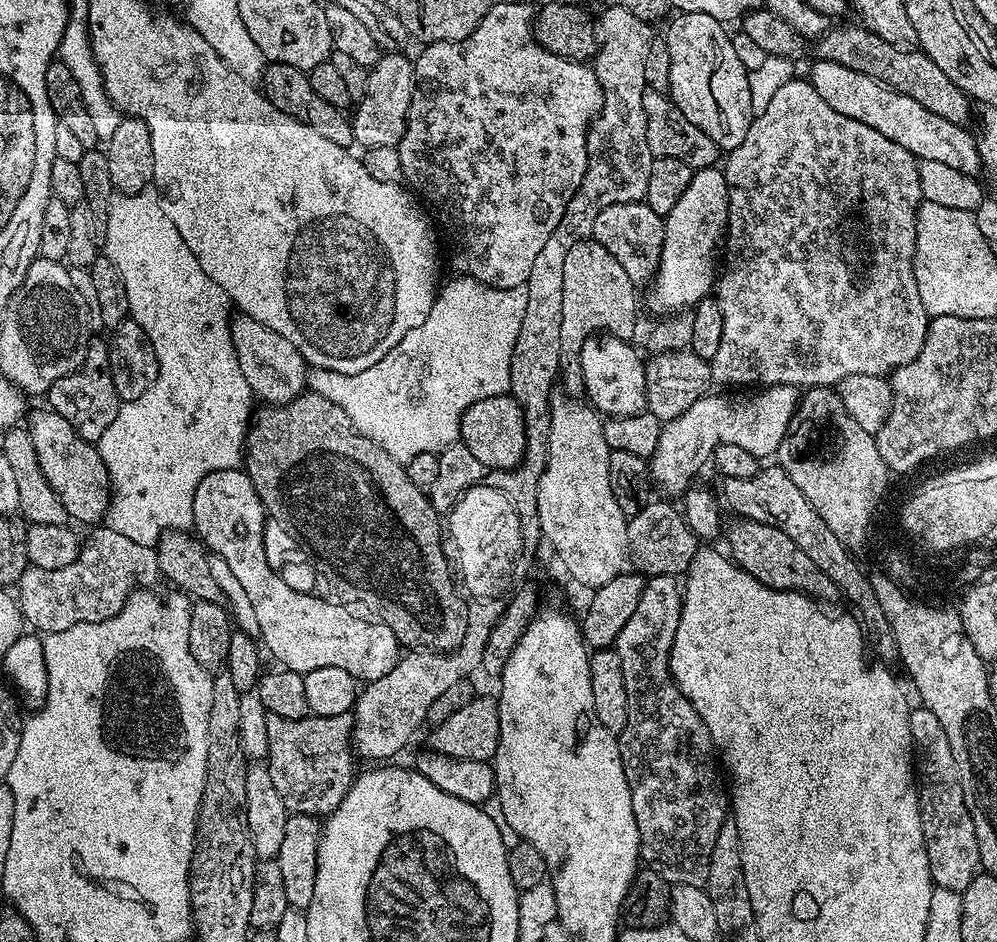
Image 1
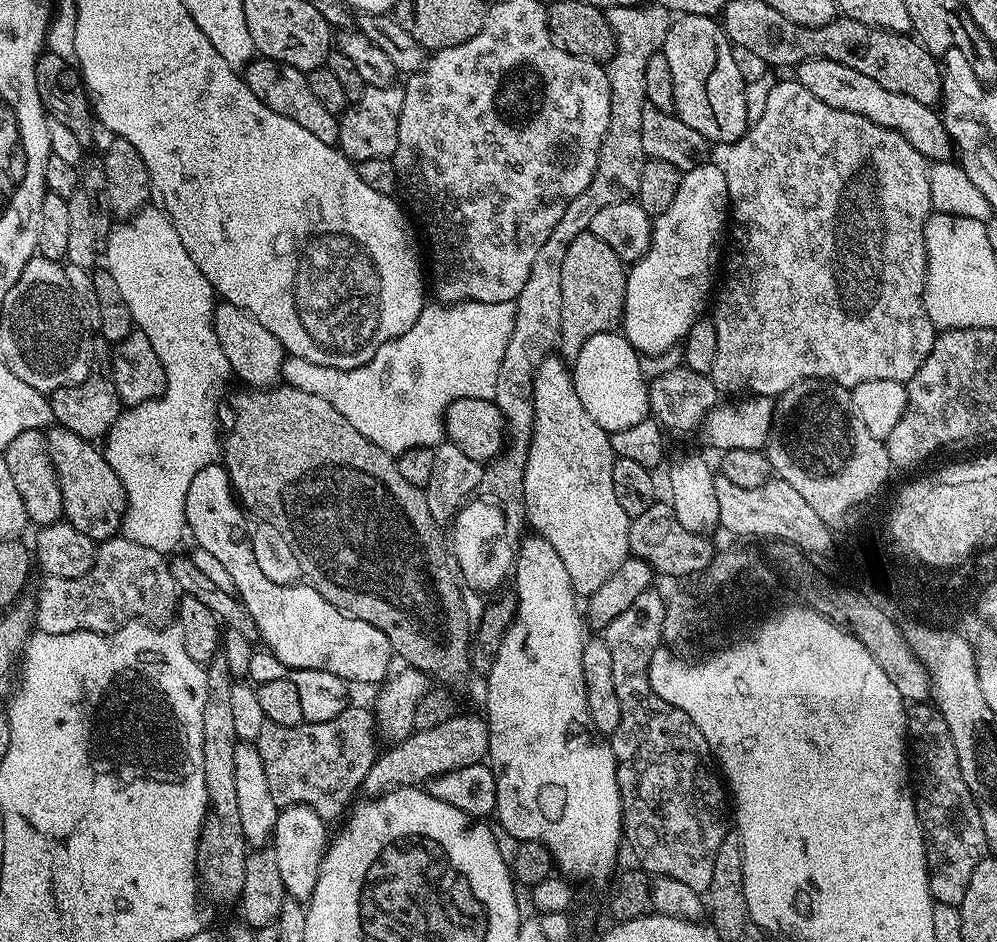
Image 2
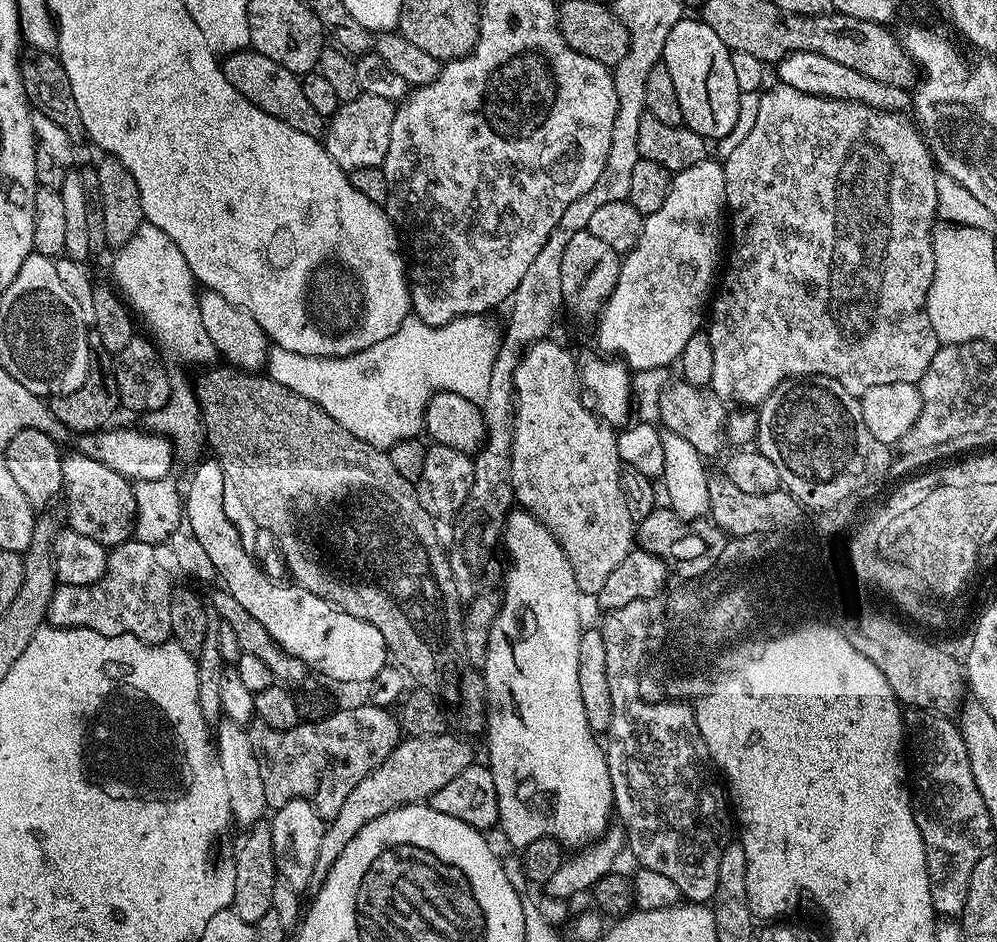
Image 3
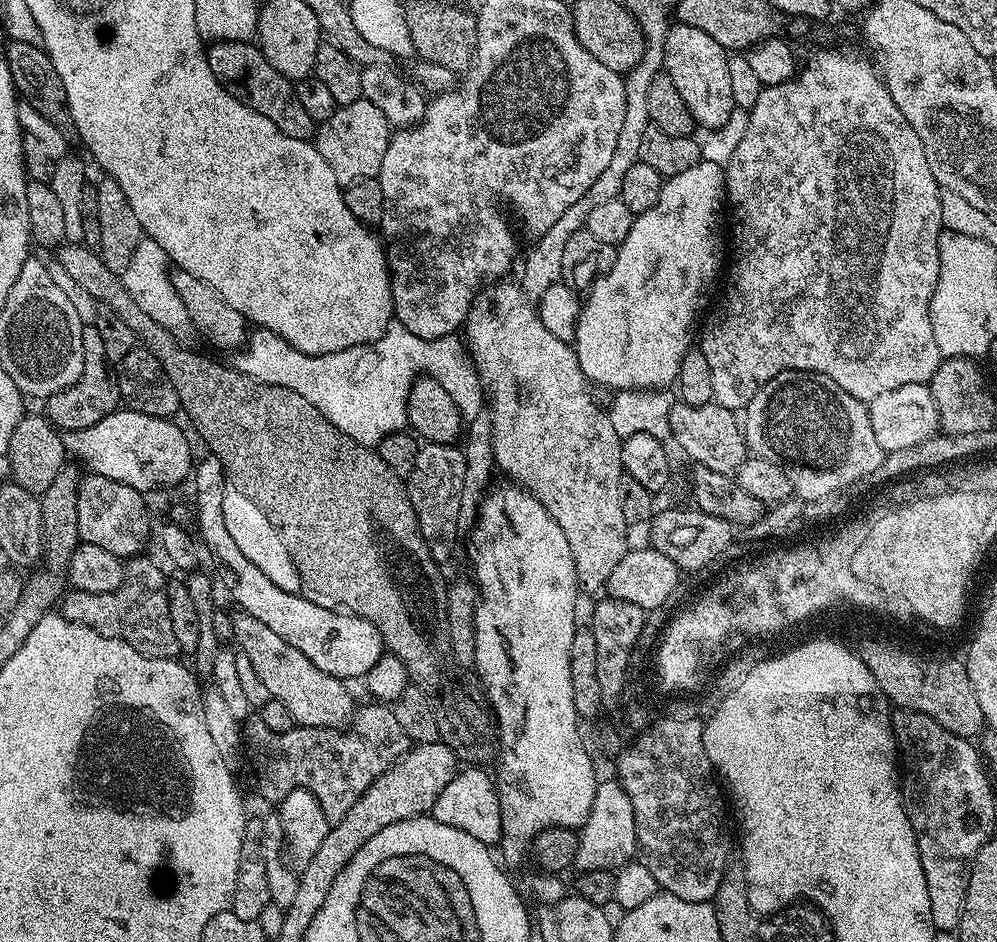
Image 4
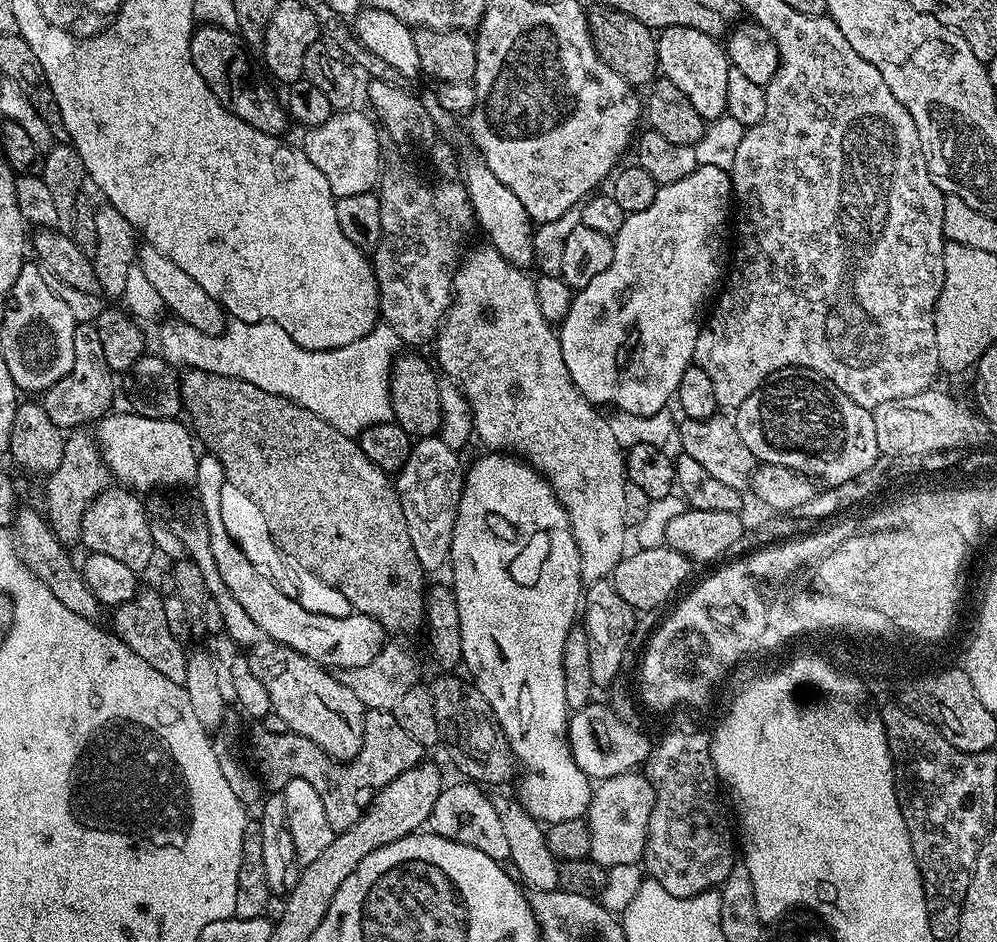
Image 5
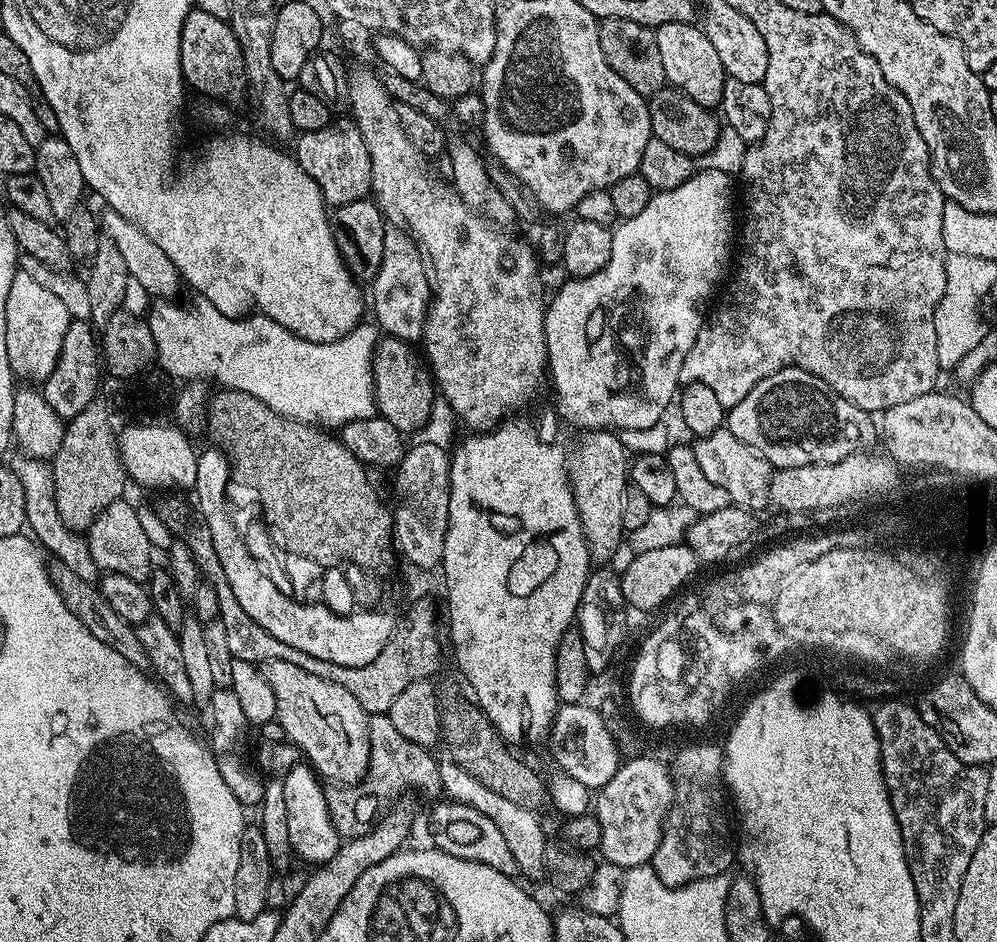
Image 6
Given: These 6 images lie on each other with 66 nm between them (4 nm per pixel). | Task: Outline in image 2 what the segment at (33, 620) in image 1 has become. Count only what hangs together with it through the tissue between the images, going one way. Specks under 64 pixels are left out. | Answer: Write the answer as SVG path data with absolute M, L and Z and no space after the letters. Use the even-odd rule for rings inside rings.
M123 534L99 541L96 557L90 570L86 570L86 574L76 578L44 576L41 581L41 584L36 588L36 593L34 593L36 602L35 627L46 634L115 632L123 624L137 618L153 626L164 626L175 617L178 607L178 589L165 553L150 550L150 546L138 546L138 542L130 542Z

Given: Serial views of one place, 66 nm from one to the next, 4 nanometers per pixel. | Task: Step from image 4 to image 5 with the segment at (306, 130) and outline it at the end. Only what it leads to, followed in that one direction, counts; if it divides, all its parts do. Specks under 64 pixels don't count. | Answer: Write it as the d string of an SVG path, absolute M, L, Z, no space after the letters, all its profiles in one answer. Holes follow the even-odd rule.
M204 24L192 33L190 58L198 74L202 74L206 86L210 86L210 90L220 99L222 106L226 106L250 126L271 136L283 137L288 124L290 125L288 109L282 103L281 97L280 100L276 97L275 90L268 85L269 77L261 71L258 64L256 69L256 64L243 42L245 43L233 29L219 28L216 24Z

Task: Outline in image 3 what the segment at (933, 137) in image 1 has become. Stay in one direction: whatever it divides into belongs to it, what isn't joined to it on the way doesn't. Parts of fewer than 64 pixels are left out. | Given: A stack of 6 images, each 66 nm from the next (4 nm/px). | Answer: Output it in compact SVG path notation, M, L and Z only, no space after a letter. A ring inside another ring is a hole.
M789 52L779 60L775 68L777 76L775 79L779 83L794 90L802 90L811 96L825 96L831 100L853 100L883 112L903 113L910 104L909 89L866 78L866 74L858 74L858 70L842 66L842 62L834 62L834 58L826 58L817 52Z

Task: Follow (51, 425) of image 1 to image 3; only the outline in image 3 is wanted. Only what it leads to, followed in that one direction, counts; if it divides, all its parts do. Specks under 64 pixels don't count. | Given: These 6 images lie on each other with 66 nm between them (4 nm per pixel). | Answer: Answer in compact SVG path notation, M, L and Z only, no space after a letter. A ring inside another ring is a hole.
M80 451L71 452L62 459L62 501L68 511L67 527L86 538L94 538L94 542L109 550L117 544L125 544L136 526L136 489L133 481Z

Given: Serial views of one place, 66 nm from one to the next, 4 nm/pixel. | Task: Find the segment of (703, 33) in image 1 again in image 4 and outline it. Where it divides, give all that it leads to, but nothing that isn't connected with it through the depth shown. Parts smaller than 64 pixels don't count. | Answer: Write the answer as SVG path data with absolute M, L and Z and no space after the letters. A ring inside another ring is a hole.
M673 23L668 29L668 37L664 43L664 67L668 77L674 82L678 94L682 94L682 102L686 102L686 110L696 119L701 129L711 130L722 126L726 118L730 118L736 107L734 94L730 94L729 53L710 34L702 34L689 24Z

